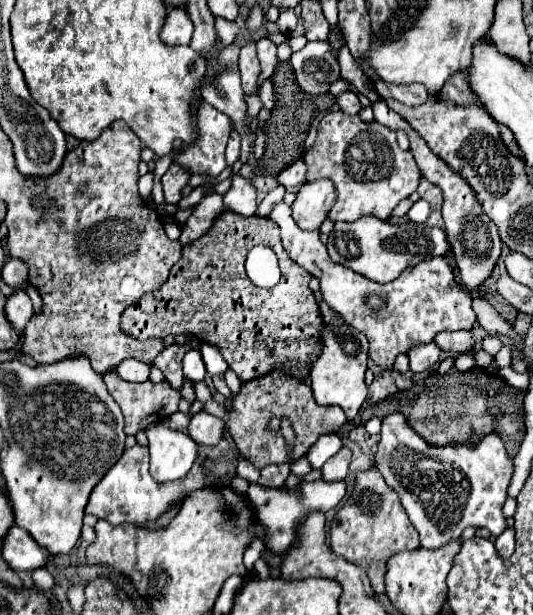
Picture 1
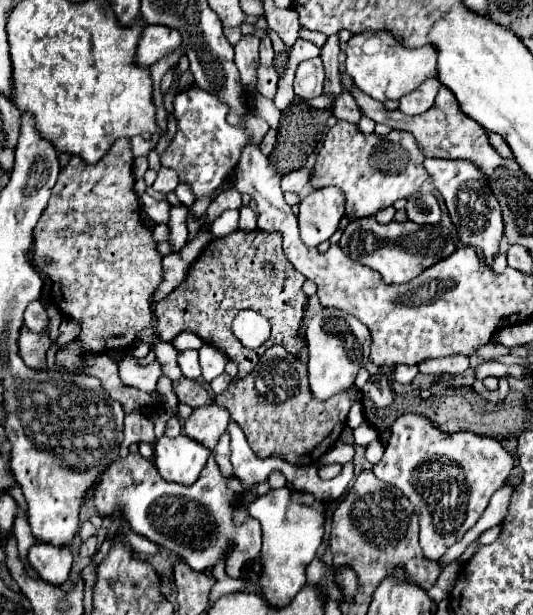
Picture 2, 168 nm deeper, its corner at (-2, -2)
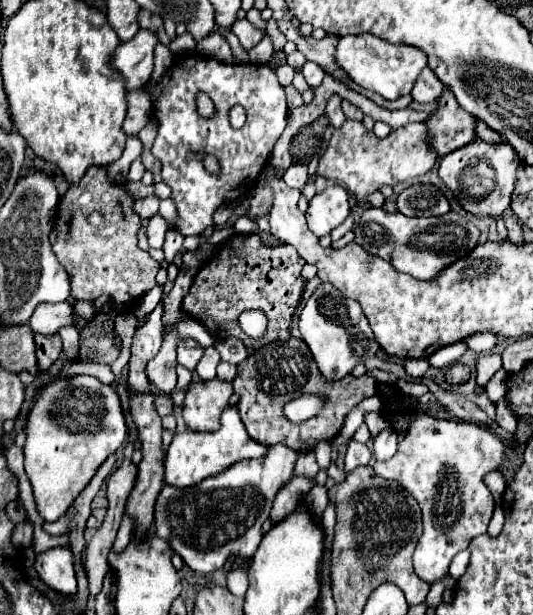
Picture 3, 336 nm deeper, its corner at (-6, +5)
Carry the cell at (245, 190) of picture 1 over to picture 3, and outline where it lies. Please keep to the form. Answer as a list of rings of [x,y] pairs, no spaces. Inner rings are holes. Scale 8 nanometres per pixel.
[[[242,215],[242,217],[236,221],[234,229],[236,229],[236,233],[250,235],[250,233],[256,233],[256,231],[258,231],[258,225],[256,225],[256,221],[254,221],[254,219],[250,219],[248,215]]]

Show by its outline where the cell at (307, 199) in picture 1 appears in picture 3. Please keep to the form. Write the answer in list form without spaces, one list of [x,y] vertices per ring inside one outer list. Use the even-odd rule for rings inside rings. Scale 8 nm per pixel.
[[[328,185],[322,193],[316,193],[310,199],[306,211],[308,229],[316,237],[330,235],[350,213],[350,195],[342,185]]]

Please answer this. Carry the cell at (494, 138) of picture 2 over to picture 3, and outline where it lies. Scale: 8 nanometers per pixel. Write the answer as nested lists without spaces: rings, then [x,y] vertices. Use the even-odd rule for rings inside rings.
[[[478,121],[476,123],[476,135],[482,139],[482,141],[486,141],[486,143],[502,143],[504,139],[502,137],[498,137],[498,133],[494,133],[494,129],[490,129],[486,123],[482,123],[482,121]]]

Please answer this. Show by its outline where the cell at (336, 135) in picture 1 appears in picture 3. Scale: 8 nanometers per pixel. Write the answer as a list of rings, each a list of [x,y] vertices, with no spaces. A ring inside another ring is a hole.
[[[344,121],[338,127],[330,143],[320,157],[316,175],[330,179],[348,189],[348,193],[358,201],[358,205],[368,205],[368,195],[380,191],[382,185],[396,185],[408,179],[426,175],[438,161],[438,155],[428,145],[428,129],[424,123],[410,123],[392,129],[388,137],[378,139],[372,131],[366,131],[360,121]]]

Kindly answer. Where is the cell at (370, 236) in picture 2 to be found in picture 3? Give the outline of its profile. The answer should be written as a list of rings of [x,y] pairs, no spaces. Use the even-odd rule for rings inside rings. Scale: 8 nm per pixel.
[[[368,207],[362,211],[360,221],[354,225],[356,243],[362,245],[368,253],[378,255],[392,263],[400,273],[408,273],[416,279],[428,281],[436,277],[438,271],[454,263],[458,257],[464,257],[478,243],[480,231],[468,223],[462,215],[450,211],[440,217],[406,217],[402,213],[386,213],[384,209]]]

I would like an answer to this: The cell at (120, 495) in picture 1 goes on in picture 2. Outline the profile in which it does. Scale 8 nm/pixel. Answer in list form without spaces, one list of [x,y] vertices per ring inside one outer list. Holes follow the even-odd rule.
[[[128,454],[110,464],[102,474],[94,490],[94,502],[106,516],[118,506],[120,518],[126,520],[136,534],[158,546],[166,546],[166,550],[182,558],[192,570],[210,572],[222,558],[226,574],[240,578],[242,566],[258,558],[262,538],[256,518],[248,516],[242,524],[234,524],[232,518],[240,500],[244,500],[244,496],[248,498],[248,492],[250,490],[246,490],[236,476],[224,476],[212,456],[192,486],[178,486],[162,480],[150,460],[144,460],[140,454]]]

